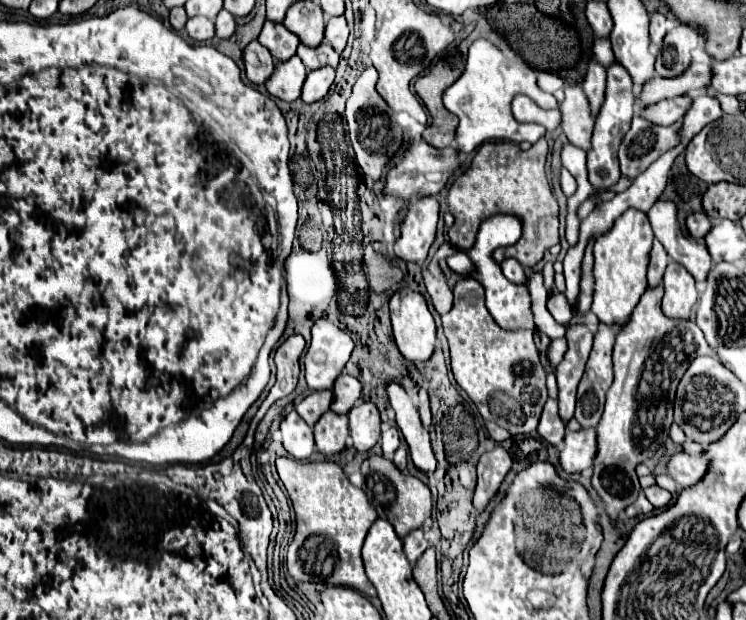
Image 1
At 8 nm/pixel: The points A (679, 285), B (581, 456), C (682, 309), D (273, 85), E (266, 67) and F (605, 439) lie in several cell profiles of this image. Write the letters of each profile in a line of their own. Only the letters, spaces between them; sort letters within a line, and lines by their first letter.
A C
B
D
E
F

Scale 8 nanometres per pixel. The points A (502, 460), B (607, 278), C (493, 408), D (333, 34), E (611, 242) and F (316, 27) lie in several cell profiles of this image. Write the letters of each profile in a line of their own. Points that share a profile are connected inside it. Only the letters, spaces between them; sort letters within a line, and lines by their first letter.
A
B E
C
D
F

